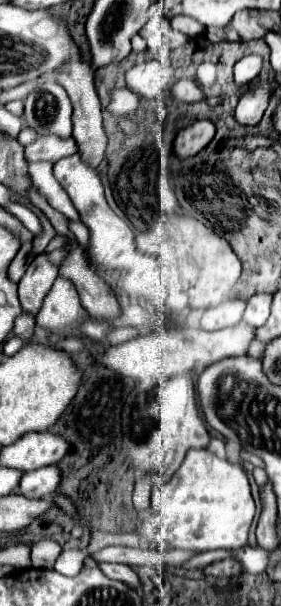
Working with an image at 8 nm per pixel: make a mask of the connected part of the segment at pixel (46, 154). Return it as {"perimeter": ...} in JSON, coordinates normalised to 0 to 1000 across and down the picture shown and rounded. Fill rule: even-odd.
{"perimeter":[[[135,224],[121,234],[107,234],[100,241],[85,241],[85,261],[100,267],[206,267],[214,261],[263,254],[278,248],[263,228],[242,231],[214,231],[192,224]]]}

